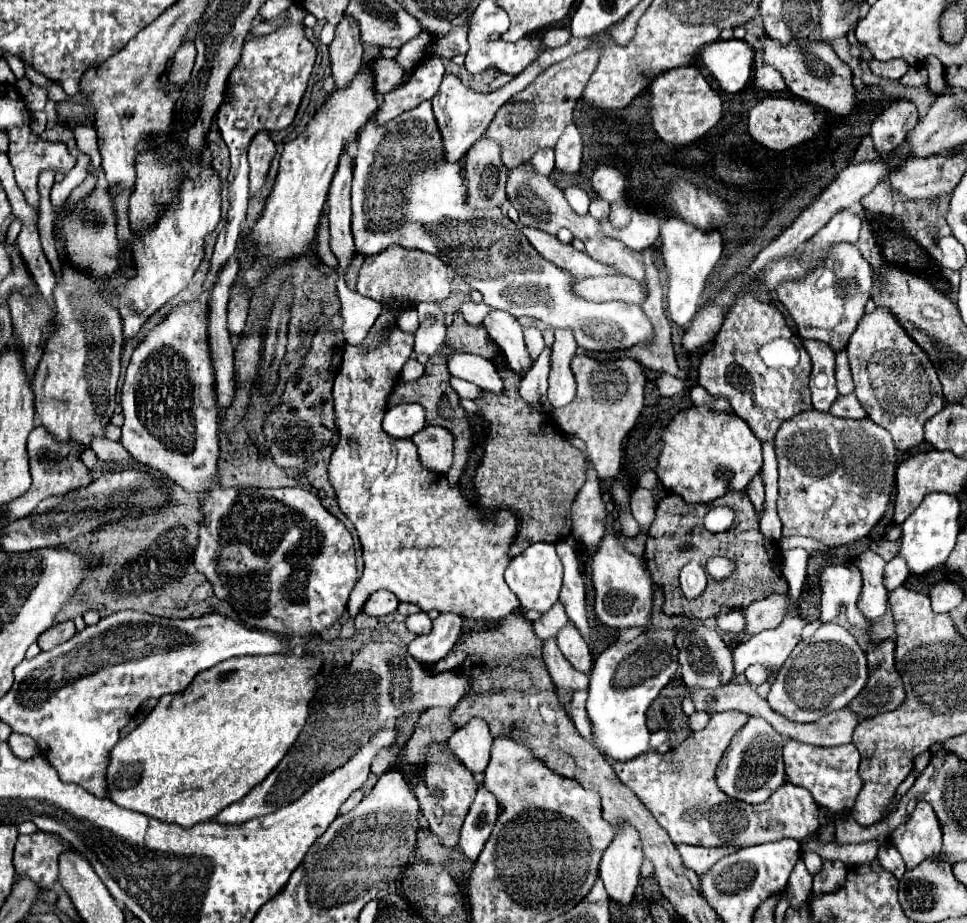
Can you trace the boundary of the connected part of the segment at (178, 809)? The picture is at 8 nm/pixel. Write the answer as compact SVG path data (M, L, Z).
M271 654L271 656L237 656L235 660L225 660L219 662L215 668L209 668L207 672L199 672L195 676L195 680L191 682L191 686L187 690L183 690L181 694L167 694L159 700L159 704L151 710L151 714L125 738L121 738L111 754L109 754L109 764L107 764L107 772L105 772L105 780L107 780L107 794L109 798L129 810L141 812L145 816L157 818L157 820L165 820L169 824L177 824L181 828L191 828L199 822L209 822L213 820L225 806L229 806L231 802L237 802L241 796L245 796L255 784L259 784L277 764L279 760L285 756L285 752L291 748L291 744L295 742L295 738L299 736L307 714L309 714L309 702L315 696L315 682L311 682L309 678L315 676L321 668L321 656L295 656L295 654Z

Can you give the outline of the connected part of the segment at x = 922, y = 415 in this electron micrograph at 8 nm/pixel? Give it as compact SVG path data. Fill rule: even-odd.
M881 308L859 320L859 326L849 338L847 354L855 382L855 396L869 418L893 434L899 450L919 446L923 442L925 420L943 410L941 382L927 354L907 336L891 312Z

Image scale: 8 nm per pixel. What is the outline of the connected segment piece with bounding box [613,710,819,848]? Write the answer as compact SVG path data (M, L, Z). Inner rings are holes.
M719 712L713 714L709 724L701 732L693 732L679 748L669 750L667 754L659 754L654 750L639 756L639 760L629 760L627 764L613 764L619 780L641 800L641 804L655 816L659 826L671 836L675 844L695 844L695 846L755 846L765 842L777 842L783 838L793 838L803 842L805 838L815 836L815 830L819 828L817 820L817 802L813 800L811 792L807 792L801 786L795 786L791 782L785 782L777 788L777 792L771 798L759 806L745 804L741 800L735 800L727 796L725 792L719 792L717 780L715 780L715 768L731 742L733 734L747 724L747 716L743 712Z

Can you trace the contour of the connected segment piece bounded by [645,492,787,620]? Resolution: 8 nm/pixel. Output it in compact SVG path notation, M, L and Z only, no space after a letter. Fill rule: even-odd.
M729 492L727 494L727 506L735 510L735 522L727 532L713 534L705 530L703 520L699 514L691 512L691 506L677 494L667 494L659 504L657 504L657 518L655 524L649 528L649 540L647 540L647 550L645 550L645 564L653 576L653 582L659 586L663 592L663 612L667 616L679 614L679 612L691 612L701 620L717 618L721 612L721 606L735 606L735 608L745 608L753 600L767 598L771 594L787 594L787 582L783 580L781 574L781 548L775 540L765 538L759 530L759 518L755 512L755 506L747 498L745 492ZM681 544L691 544L693 548L705 552L705 554L723 554L731 560L737 562L737 572L735 576L717 582L709 578L707 590L695 598L687 600L683 598L681 586L679 586L679 572L687 564L687 552L681 552Z

